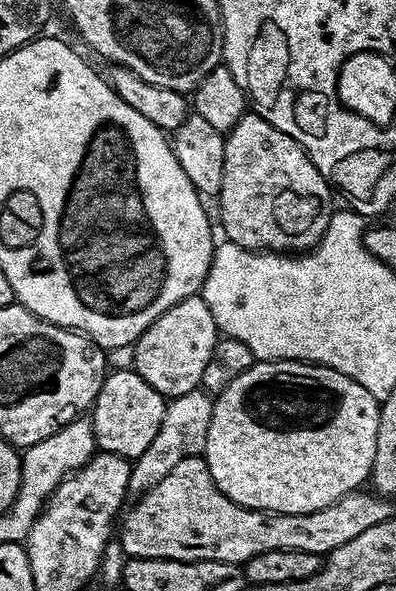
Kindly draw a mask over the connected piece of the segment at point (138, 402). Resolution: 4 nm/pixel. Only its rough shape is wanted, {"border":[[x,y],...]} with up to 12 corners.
{"border":[[135,369],[105,377],[90,417],[105,454],[134,460],[166,399]]}

